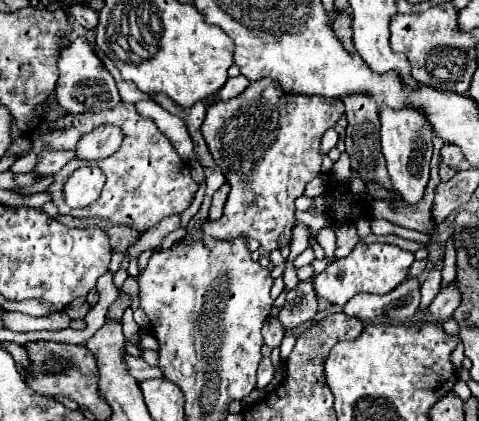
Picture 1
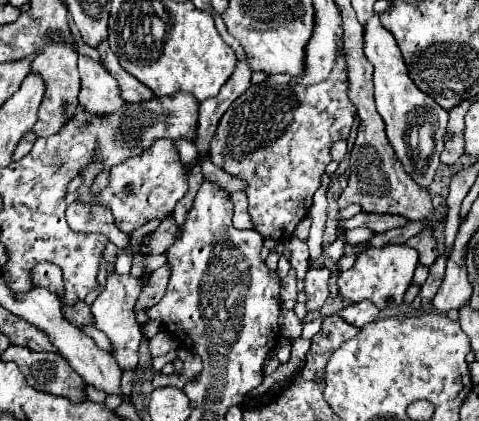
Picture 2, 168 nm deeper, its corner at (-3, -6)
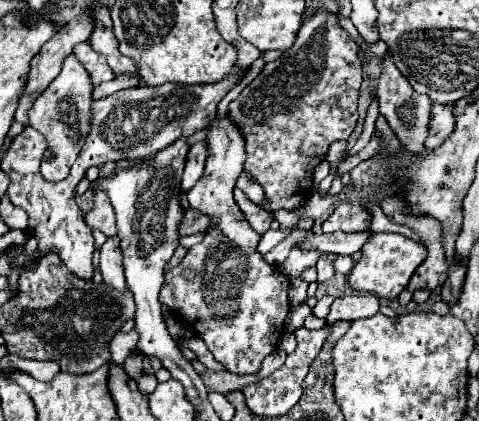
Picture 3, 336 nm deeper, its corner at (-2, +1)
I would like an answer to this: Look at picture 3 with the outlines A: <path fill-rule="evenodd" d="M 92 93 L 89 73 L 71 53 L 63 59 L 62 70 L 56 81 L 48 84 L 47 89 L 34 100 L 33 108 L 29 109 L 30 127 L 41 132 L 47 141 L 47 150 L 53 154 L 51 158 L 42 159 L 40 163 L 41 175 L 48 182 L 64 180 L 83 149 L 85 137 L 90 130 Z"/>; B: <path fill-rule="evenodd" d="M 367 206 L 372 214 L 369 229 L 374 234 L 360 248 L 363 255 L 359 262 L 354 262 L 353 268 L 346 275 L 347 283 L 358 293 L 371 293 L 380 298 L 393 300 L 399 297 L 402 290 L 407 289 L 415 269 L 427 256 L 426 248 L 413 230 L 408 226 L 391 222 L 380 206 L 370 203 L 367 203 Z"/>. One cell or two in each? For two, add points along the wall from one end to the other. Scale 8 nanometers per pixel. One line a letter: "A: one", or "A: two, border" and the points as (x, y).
A: one
B: two, border (374, 234), (384, 231), (397, 232), (419, 242)

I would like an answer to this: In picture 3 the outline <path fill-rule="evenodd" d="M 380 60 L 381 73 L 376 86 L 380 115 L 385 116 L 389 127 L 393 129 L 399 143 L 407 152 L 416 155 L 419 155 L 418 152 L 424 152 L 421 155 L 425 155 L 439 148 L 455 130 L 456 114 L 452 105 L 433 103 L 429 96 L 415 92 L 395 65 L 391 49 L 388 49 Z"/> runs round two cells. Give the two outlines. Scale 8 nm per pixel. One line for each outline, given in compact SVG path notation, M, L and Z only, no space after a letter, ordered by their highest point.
M391 49L381 60L381 73L377 82L377 98L379 98L379 113L385 116L389 127L393 129L393 133L399 139L399 143L407 152L419 155L418 152L424 152L421 155L427 154L429 150L425 146L425 141L428 140L429 133L432 129L432 109L433 100L425 94L418 94L408 84L407 79L393 60Z
M434 103L432 109L432 129L425 146L429 152L434 151L443 144L444 140L451 136L455 130L456 114L452 105Z

